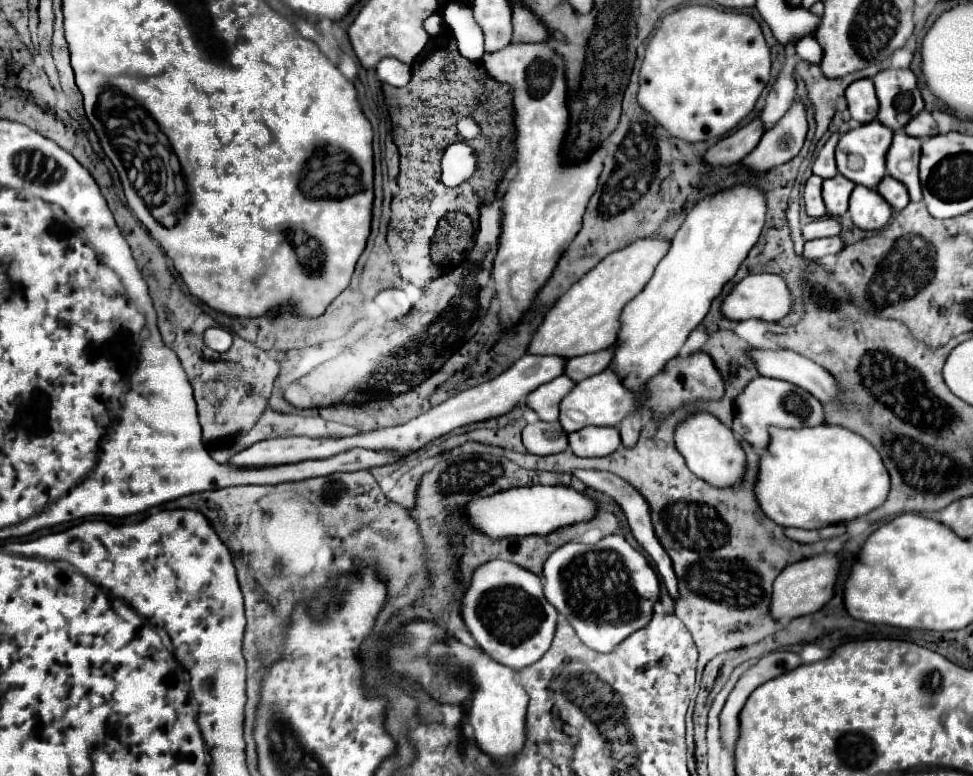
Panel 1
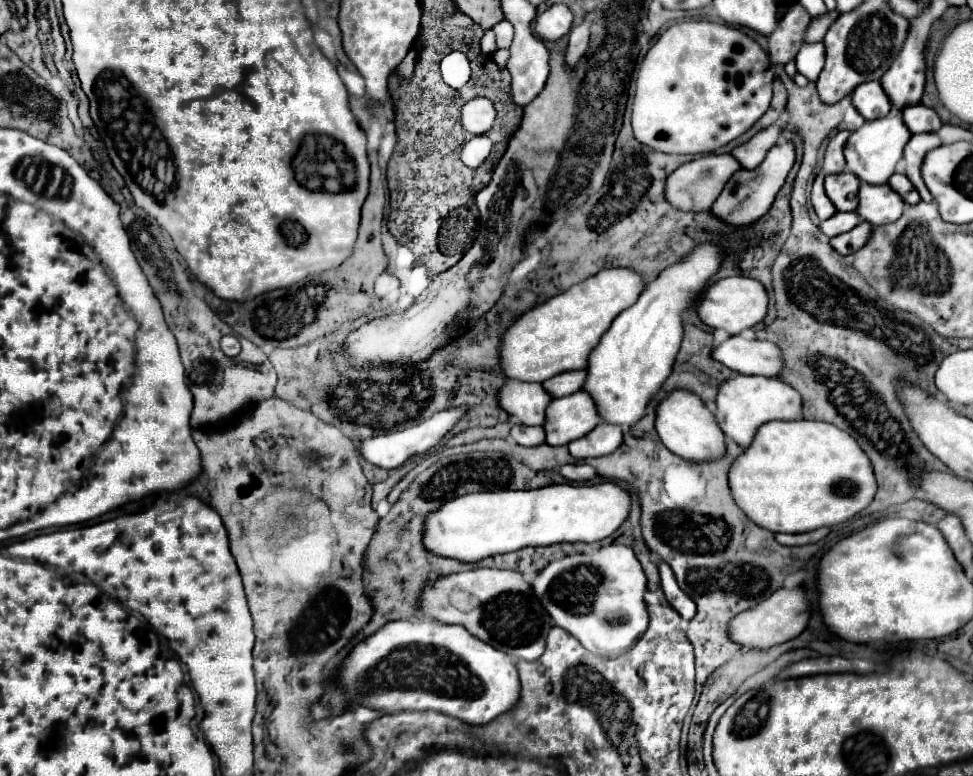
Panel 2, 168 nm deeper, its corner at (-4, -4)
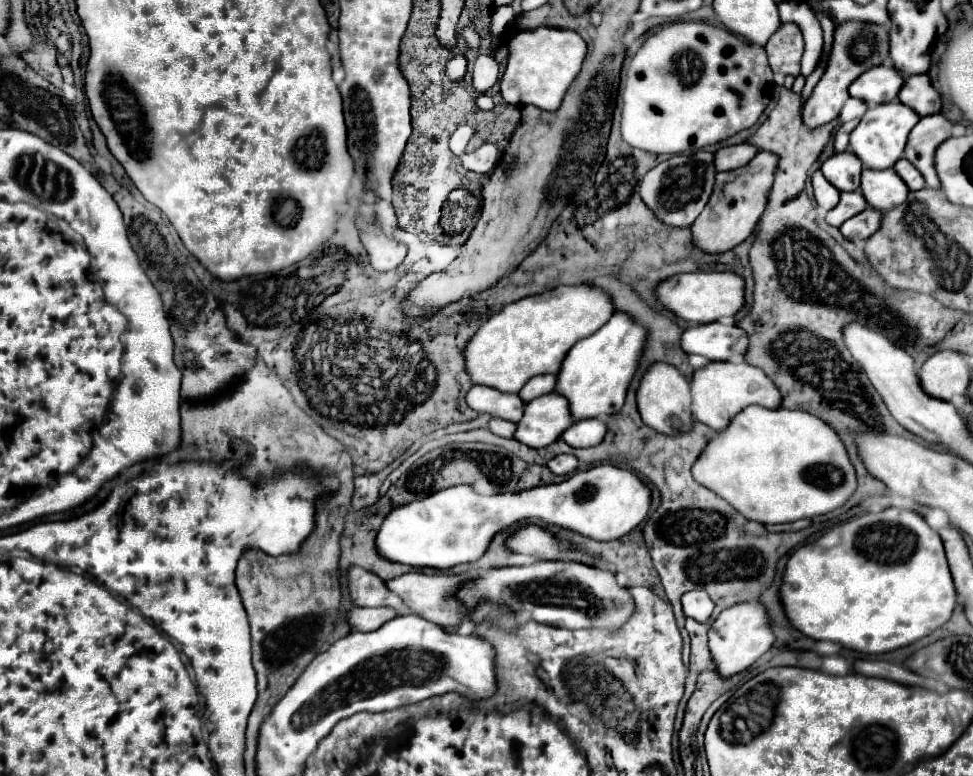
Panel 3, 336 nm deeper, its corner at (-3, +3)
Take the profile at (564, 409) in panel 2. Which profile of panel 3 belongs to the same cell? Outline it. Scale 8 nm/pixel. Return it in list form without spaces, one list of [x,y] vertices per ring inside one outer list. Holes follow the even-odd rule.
[[[553,391],[527,403],[525,415],[517,423],[519,427],[515,439],[533,449],[541,449],[559,439],[563,431],[567,431],[567,427],[571,427],[573,423],[575,419],[571,419],[567,399]]]

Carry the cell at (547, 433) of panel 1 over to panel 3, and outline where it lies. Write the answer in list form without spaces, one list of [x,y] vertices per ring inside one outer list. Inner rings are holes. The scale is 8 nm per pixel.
[[[491,419],[489,421],[489,431],[493,431],[499,437],[513,437],[515,427],[517,427],[517,423],[511,423],[511,421],[505,421],[505,419]]]

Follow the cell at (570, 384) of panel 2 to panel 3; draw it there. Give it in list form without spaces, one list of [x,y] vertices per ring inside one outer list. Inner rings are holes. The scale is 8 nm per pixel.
[[[555,375],[533,377],[533,379],[519,391],[519,395],[521,395],[521,399],[523,399],[525,403],[529,403],[529,401],[535,399],[535,397],[541,397],[541,395],[547,395],[547,393],[555,391],[555,383],[557,383]]]

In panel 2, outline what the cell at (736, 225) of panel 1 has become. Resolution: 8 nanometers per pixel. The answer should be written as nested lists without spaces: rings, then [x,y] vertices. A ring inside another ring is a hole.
[[[704,246],[704,250],[696,250],[688,262],[670,266],[670,270],[664,270],[646,286],[636,304],[626,308],[604,332],[598,346],[592,348],[586,380],[580,390],[590,394],[602,422],[628,428],[644,416],[648,400],[672,372],[672,358],[676,358],[676,350],[680,350],[682,312],[702,292],[720,264],[722,250],[718,246]]]

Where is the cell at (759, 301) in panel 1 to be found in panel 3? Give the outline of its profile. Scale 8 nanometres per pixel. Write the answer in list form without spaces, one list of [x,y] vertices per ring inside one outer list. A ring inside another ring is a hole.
[[[683,273],[659,285],[659,301],[677,317],[689,323],[713,323],[721,317],[735,317],[745,307],[745,279],[737,273]]]

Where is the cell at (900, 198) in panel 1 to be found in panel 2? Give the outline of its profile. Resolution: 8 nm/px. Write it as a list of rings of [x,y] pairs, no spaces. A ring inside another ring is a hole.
[[[892,174],[888,184],[892,186],[892,190],[896,190],[904,198],[906,204],[918,204],[920,202],[918,190],[912,186],[912,182],[904,174]]]

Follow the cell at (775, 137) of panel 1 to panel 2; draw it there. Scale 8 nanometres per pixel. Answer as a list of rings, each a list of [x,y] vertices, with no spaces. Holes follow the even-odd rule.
[[[790,142],[782,144],[782,146],[774,146],[768,150],[764,162],[754,168],[754,170],[738,170],[724,186],[722,194],[718,196],[718,200],[712,206],[712,214],[736,228],[744,228],[754,224],[756,220],[760,220],[772,206],[778,190],[782,188],[788,172],[794,166],[794,146]]]

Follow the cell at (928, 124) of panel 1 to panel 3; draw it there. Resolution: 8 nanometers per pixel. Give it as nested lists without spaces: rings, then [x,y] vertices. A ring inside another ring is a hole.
[[[927,75],[907,77],[899,91],[899,101],[905,103],[907,107],[911,107],[919,117],[935,115],[941,111],[941,97],[933,89]]]

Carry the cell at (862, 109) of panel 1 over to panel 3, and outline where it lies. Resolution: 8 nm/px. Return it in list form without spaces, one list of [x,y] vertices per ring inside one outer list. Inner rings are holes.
[[[873,67],[855,79],[849,87],[849,95],[865,101],[867,105],[881,105],[895,101],[903,85],[903,75],[893,67]]]

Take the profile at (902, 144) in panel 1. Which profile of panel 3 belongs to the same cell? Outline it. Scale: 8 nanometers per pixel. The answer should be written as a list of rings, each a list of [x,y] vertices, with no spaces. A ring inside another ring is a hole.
[[[941,113],[923,117],[909,135],[905,147],[905,159],[917,167],[927,187],[931,189],[939,189],[939,177],[933,167],[933,153],[937,145],[949,137],[951,137],[951,121],[947,121]]]

